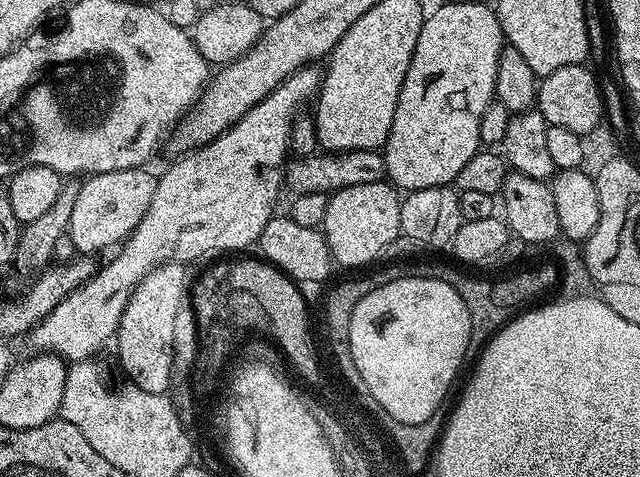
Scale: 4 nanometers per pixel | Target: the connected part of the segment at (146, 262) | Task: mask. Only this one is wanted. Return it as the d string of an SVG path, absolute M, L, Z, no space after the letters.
M307 67L305 69L296 70L295 73L293 73L291 77L289 77L288 80L285 81L284 84L272 90L272 92L270 92L268 96L264 98L264 100L262 100L260 103L256 103L256 107L252 107L252 111L248 111L243 117L241 117L241 119L238 120L237 123L227 127L226 130L224 130L224 132L221 133L220 136L218 136L216 139L212 139L206 145L198 145L197 147L191 148L189 151L186 151L186 152L191 151L191 153L184 154L183 157L179 159L179 161L172 162L171 165L168 166L167 169L163 171L163 173L160 173L160 176L158 177L158 182L156 183L156 195L152 195L152 204L150 204L150 206L148 207L148 211L144 211L144 219L140 219L140 223L137 225L136 228L133 229L133 231L131 231L129 237L127 237L125 241L121 242L120 248L117 250L117 252L119 251L119 253L116 254L115 257L112 258L111 261L108 262L107 265L103 267L103 269L101 266L101 268L99 268L97 272L95 272L94 276L89 277L87 281L83 283L81 287L79 287L79 289L77 289L76 291L72 291L70 294L68 294L65 297L65 299L62 300L61 303L57 305L56 308L54 308L53 311L51 311L50 314L48 314L48 316L38 324L38 326L36 326L35 329L30 330L28 334L28 340L30 340L31 347L34 348L31 350L37 351L38 353L57 353L59 357L65 359L67 362L70 363L73 363L75 361L89 361L91 360L91 358L95 356L93 353L100 352L101 349L104 348L105 345L109 343L109 341L111 344L111 342L115 340L116 334L118 332L118 324L120 323L120 319L124 315L124 307L128 307L128 299L132 295L132 291L140 283L140 279L144 279L144 275L148 275L150 272L152 272L157 265L169 265L171 263L191 263L190 261L198 261L201 259L201 257L210 257L206 259L214 259L217 258L219 255L234 255L237 254L239 251L249 250L246 248L248 248L249 245L251 248L251 246L253 246L255 242L257 242L258 237L260 236L260 234L262 234L262 232L264 231L264 227L268 223L268 219L272 216L275 216L276 209L274 209L274 204L276 204L278 201L278 192L281 191L282 185L284 189L284 173L283 170L281 173L281 171L278 170L278 168L280 168L282 164L283 164L282 165L283 168L283 166L285 166L288 161L288 150L290 148L290 122L293 121L295 117L299 116L301 109L298 108L300 108L301 105L305 103L305 101L313 102L315 100L316 94L320 88L320 73L319 70L316 71L314 69L317 68Z

